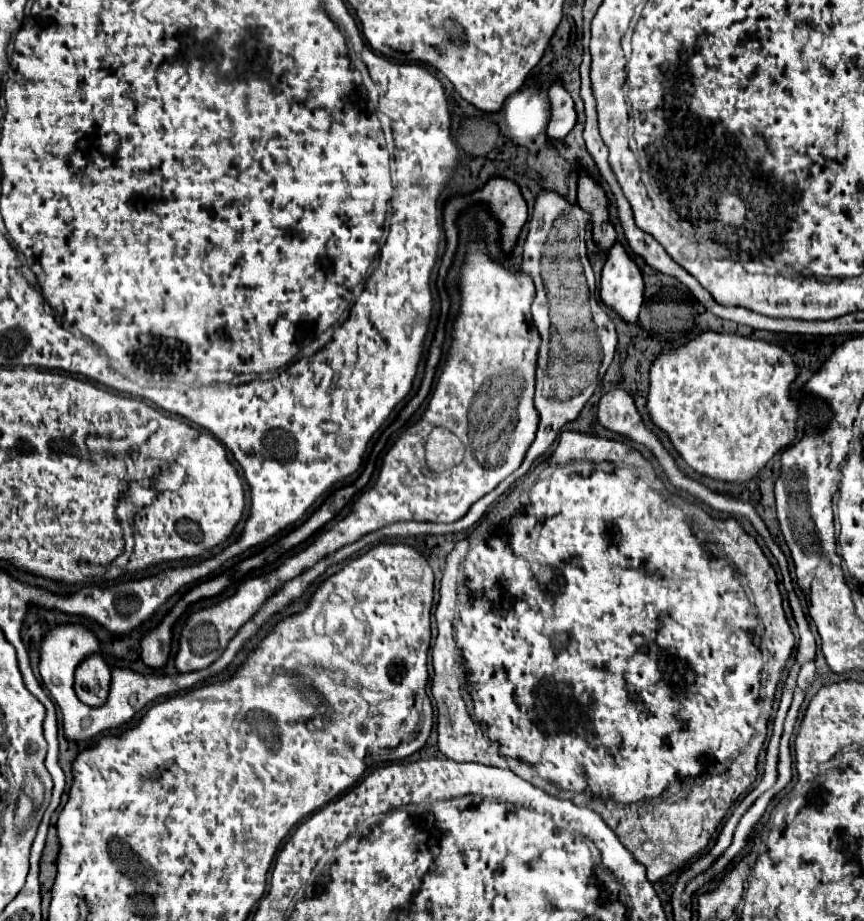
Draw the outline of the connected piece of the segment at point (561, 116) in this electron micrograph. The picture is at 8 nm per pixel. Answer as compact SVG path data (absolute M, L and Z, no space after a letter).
M559 81L551 85L549 99L551 99L551 119L549 119L545 135L549 141L561 141L573 129L577 121L577 113L573 109L573 99L561 87Z

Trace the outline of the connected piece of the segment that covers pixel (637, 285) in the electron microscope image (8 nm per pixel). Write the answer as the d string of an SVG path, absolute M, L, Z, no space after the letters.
M615 243L607 255L599 295L601 301L625 323L639 323L639 309L643 305L643 277L621 243Z

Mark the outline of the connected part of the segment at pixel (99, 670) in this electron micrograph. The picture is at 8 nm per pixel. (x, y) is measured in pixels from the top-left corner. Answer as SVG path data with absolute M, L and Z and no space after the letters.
M99 653L87 657L75 675L77 697L89 707L101 707L107 701L111 683L111 669Z

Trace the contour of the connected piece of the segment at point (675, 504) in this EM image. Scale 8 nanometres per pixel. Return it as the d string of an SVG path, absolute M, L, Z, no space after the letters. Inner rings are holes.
M577 431L561 433L553 455L547 461L539 463L529 475L525 475L523 481L507 497L503 497L489 509L489 513L485 515L485 519L481 519L473 533L454 546L447 557L447 569L441 581L441 597L435 609L435 621L437 639L431 659L435 669L433 697L439 711L439 751L457 763L475 761L501 769L507 769L507 759L511 757L525 763L539 777L555 783L561 789L587 793L601 799L613 799L617 803L629 803L629 807L617 807L617 803L607 803L607 809L611 813L601 817L611 825L619 841L633 853L633 857L641 865L645 865L647 879L653 883L701 853L709 845L711 835L715 833L731 803L755 783L757 755L763 747L767 719L771 713L771 703L767 699L774 698L783 665L787 663L795 645L785 611L781 607L775 571L757 541L749 537L735 519L713 521L700 504L691 503L679 494L670 493L659 479L653 465L645 461L637 451L631 453L631 449L627 449L627 445L621 445L619 441ZM459 547L465 547L463 561L459 561ZM719 547L737 570L727 563L727 559L719 557ZM759 623L761 627L765 627L765 649L761 649L759 643ZM623 809L631 809L631 815L613 813L623 813Z

